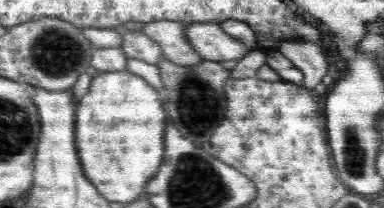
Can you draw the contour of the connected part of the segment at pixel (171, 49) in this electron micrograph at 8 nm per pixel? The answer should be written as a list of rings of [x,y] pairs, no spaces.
[[[169,20],[146,23],[142,28],[142,33],[161,46],[165,59],[177,66],[196,69],[203,58],[190,47],[184,31],[185,24]]]

